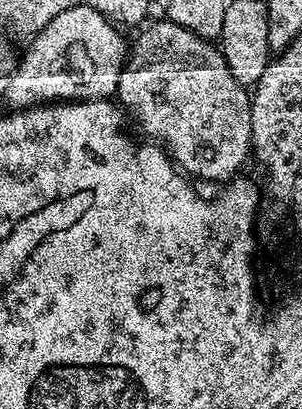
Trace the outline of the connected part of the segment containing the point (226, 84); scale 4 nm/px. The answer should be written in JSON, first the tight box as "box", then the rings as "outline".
{"box":[116,21,253,184],"outline":[[[150,21],[134,42],[132,39],[125,67],[119,76],[116,101],[130,115],[133,113],[137,117],[137,126],[145,133],[144,137],[160,143],[186,175],[224,184],[240,171],[237,169],[244,164],[245,157],[251,154],[253,133],[250,91],[241,86],[235,76],[231,76],[227,60],[212,41],[200,38],[195,32],[174,22],[160,21]]]}

